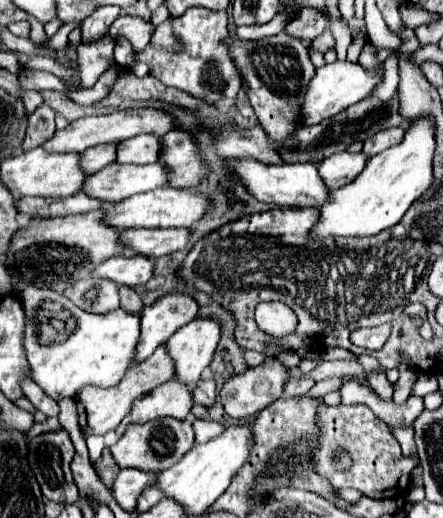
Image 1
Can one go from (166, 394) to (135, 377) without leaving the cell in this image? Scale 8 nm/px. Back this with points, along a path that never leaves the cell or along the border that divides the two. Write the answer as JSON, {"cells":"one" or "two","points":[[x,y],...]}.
{"cells":"two","points":[[115,430],[120,425],[120,422],[130,413],[133,403],[138,398],[150,393],[154,388],[175,379]]}

